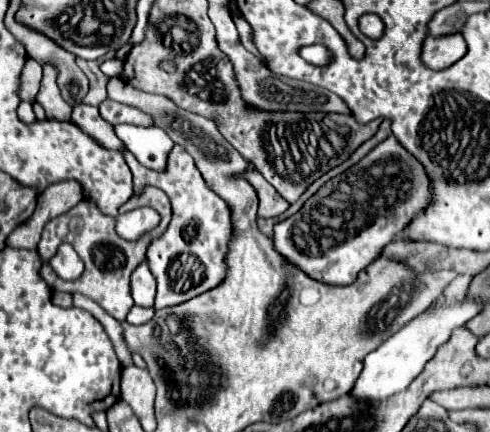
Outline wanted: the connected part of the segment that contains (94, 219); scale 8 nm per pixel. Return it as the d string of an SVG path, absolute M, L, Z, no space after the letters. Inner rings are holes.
M143 189L141 197L131 197L125 205L119 207L119 213L127 213L133 211L137 207L153 207L159 215L161 215L161 223L157 229L153 229L151 233L147 233L143 239L139 241L123 241L117 233L115 233L115 219L101 215L101 211L95 205L89 205L89 201L81 201L77 203L71 211L63 213L61 217L55 217L47 223L45 227L45 235L39 241L39 255L49 261L57 247L61 243L71 243L73 249L77 251L77 255L81 257L81 261L85 263L85 271L79 279L75 281L63 281L49 263L45 263L41 267L41 277L45 279L45 283L53 289L53 291L65 291L65 293L83 293L87 297L91 297L95 303L99 303L111 317L115 317L117 321L123 321L125 315L129 313L129 309L133 307L133 299L131 299L131 291L129 291L129 277L133 273L133 269L137 265L141 265L145 261L145 251L151 245L153 239L159 239L169 221L171 221L171 205L169 199L165 197L165 193L161 193L159 189Z

